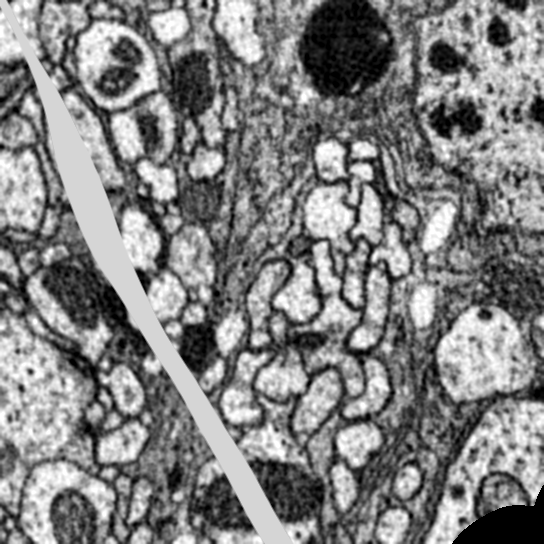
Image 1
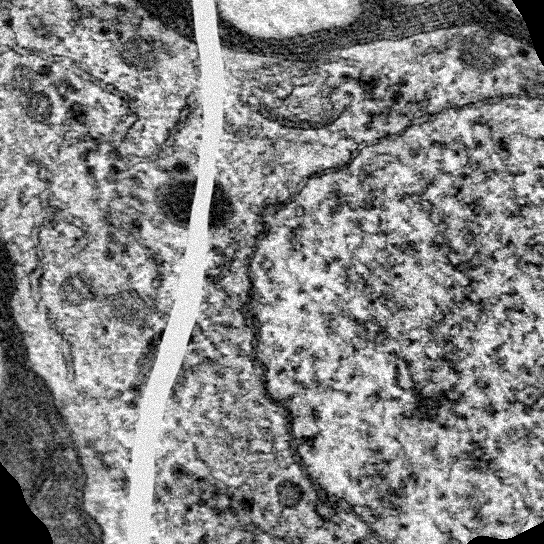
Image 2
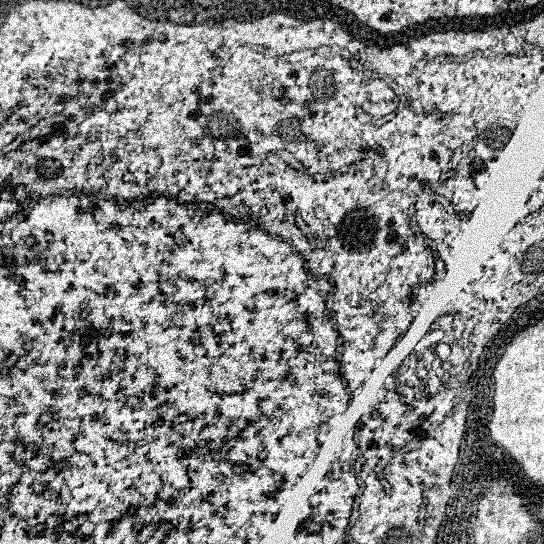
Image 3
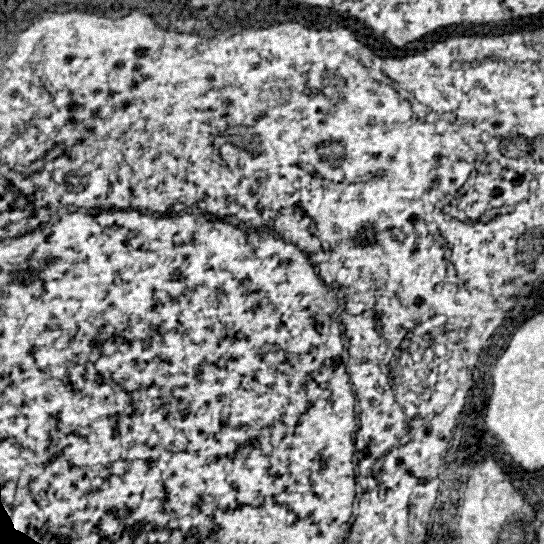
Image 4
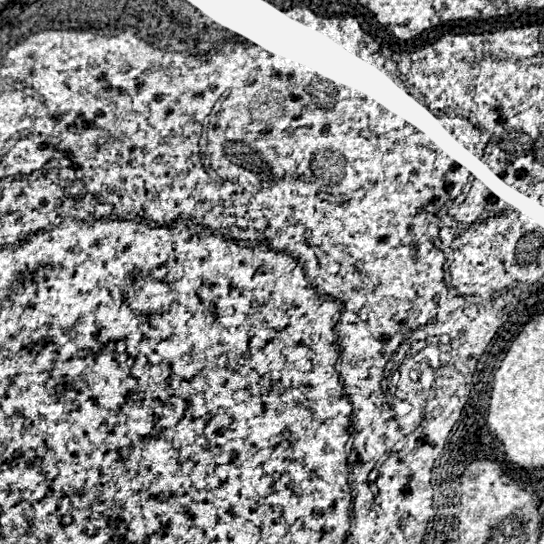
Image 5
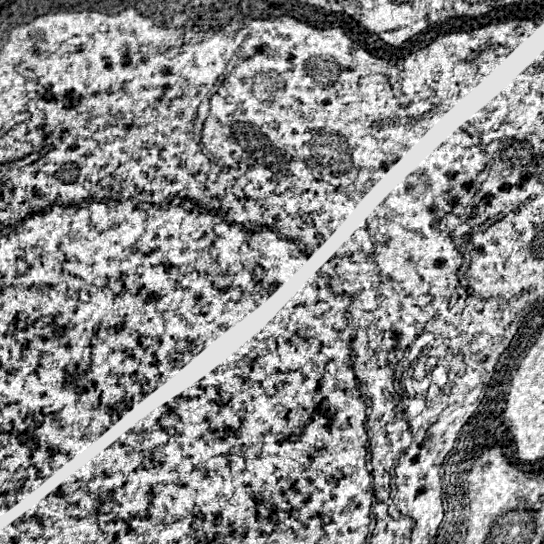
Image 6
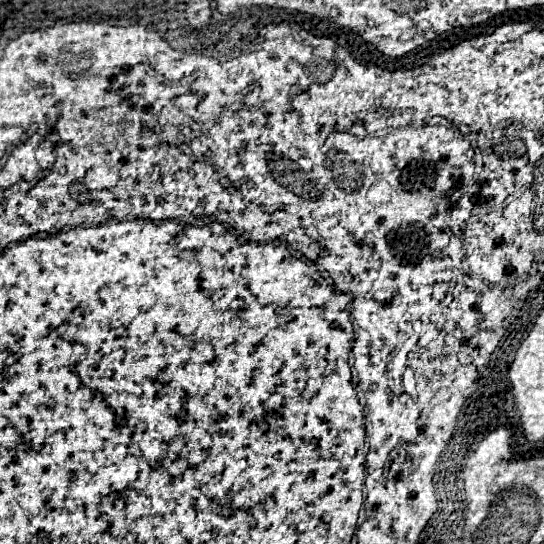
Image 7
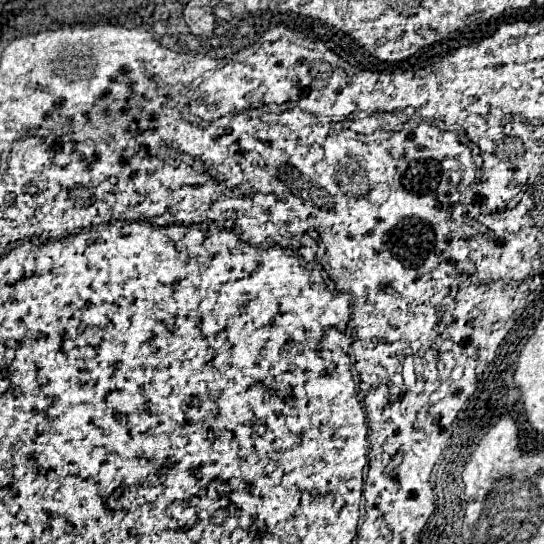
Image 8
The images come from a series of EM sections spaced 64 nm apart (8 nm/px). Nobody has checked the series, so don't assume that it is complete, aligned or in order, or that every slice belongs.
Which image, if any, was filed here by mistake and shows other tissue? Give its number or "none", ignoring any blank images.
1

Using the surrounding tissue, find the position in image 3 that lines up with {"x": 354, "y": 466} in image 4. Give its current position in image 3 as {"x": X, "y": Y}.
{"x": 358, "y": 468}

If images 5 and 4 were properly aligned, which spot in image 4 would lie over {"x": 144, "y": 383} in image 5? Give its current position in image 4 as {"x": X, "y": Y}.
{"x": 152, "y": 371}

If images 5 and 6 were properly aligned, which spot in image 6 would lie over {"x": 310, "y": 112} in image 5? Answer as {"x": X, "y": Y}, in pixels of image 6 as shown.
{"x": 313, "y": 93}

